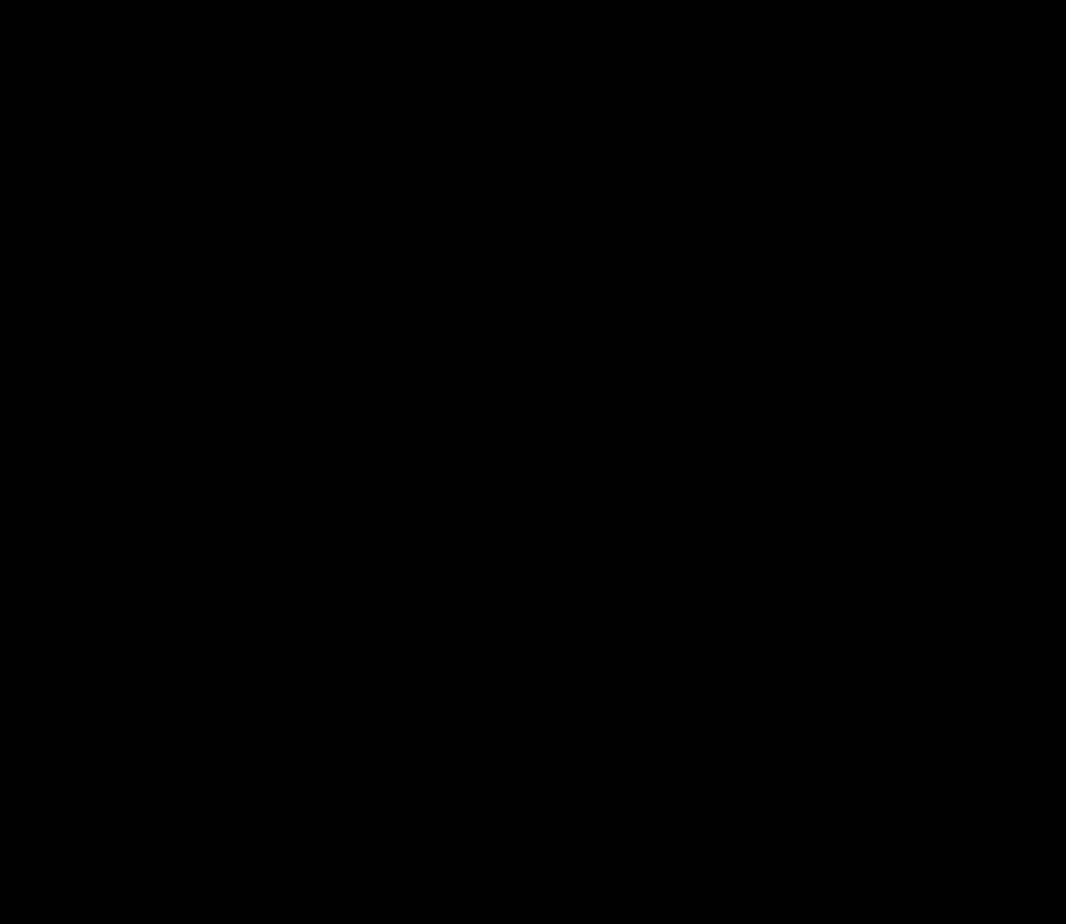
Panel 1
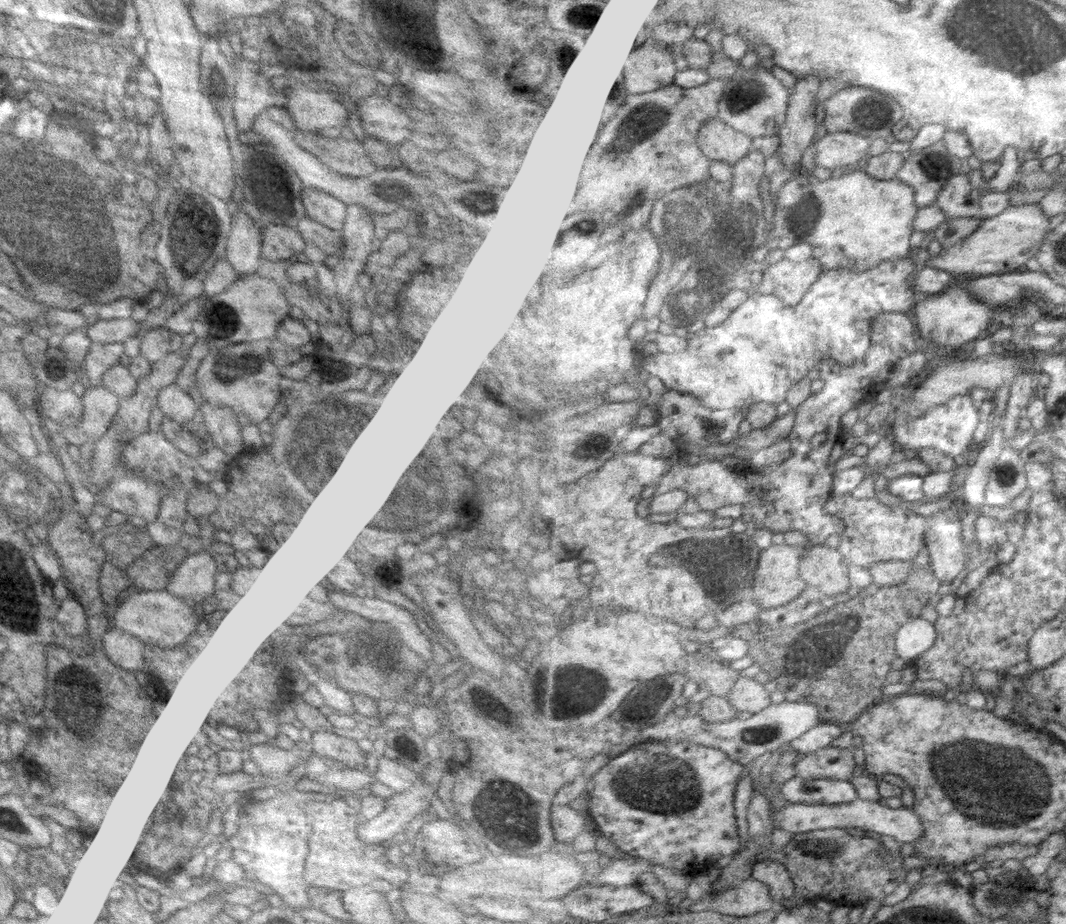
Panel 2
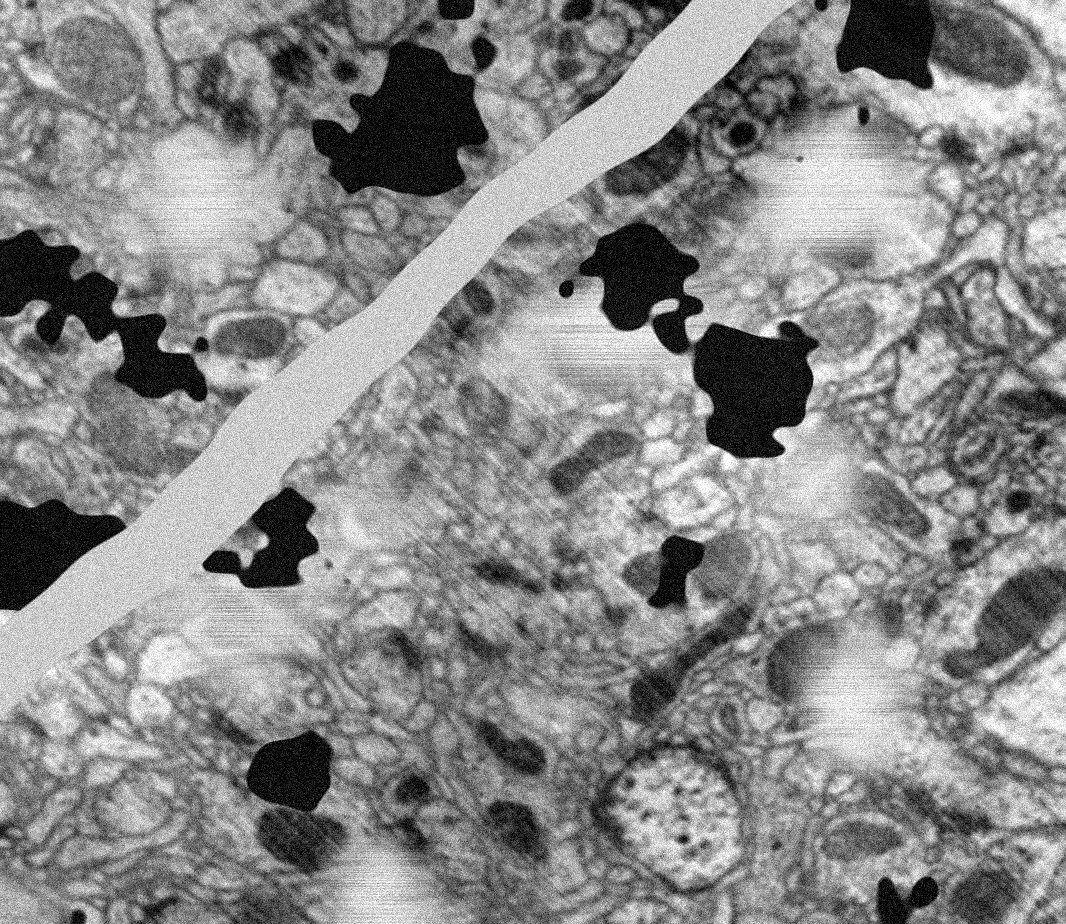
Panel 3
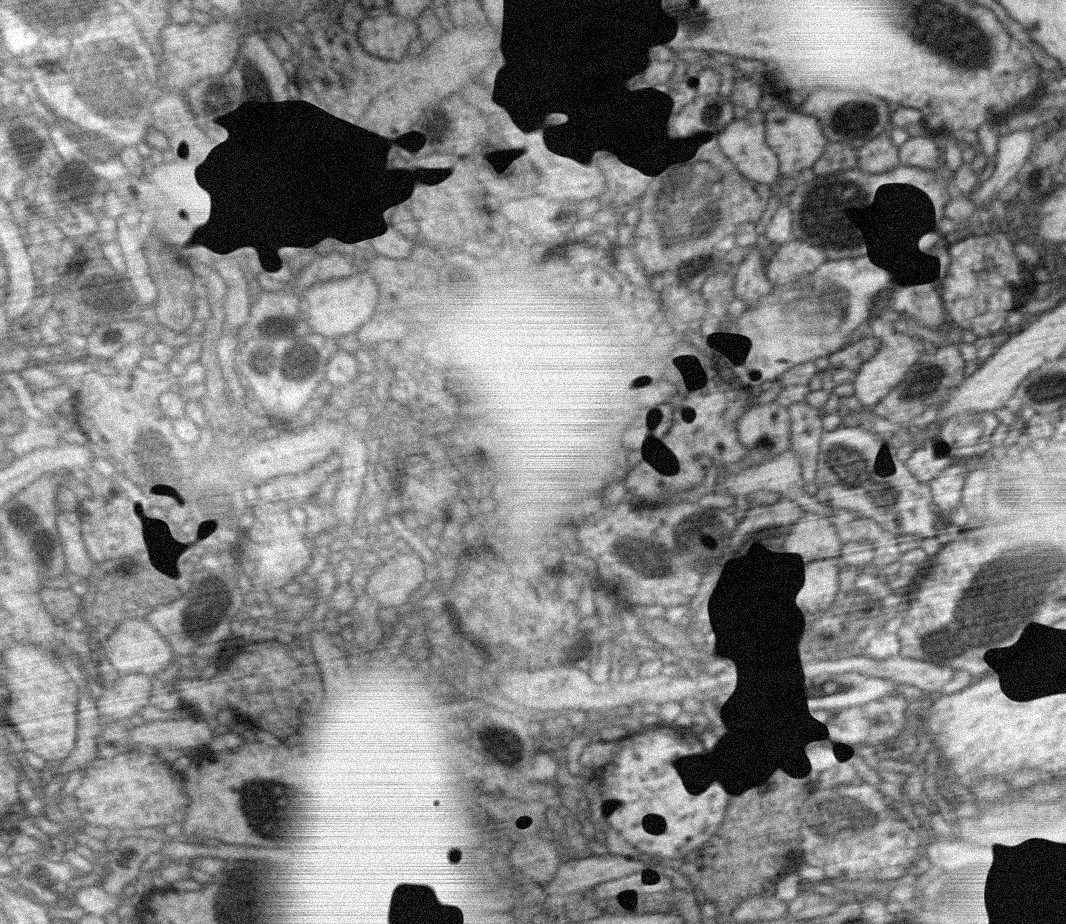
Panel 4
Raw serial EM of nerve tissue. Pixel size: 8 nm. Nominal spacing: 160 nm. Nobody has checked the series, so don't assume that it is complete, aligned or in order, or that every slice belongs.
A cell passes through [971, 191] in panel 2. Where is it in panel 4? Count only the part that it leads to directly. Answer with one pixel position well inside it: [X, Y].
[921, 152]

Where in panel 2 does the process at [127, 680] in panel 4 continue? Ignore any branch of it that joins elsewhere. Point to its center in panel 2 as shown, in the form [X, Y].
[127, 653]

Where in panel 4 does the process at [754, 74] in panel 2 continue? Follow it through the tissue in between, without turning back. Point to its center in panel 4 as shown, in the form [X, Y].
[698, 120]

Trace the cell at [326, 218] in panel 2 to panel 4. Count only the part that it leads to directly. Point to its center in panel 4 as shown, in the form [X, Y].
[387, 242]

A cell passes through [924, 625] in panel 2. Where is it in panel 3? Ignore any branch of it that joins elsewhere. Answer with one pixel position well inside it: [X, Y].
[903, 654]

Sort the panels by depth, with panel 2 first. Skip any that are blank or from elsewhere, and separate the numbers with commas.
2, 3, 4

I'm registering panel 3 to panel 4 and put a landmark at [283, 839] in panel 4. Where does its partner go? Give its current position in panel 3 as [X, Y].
[301, 858]

